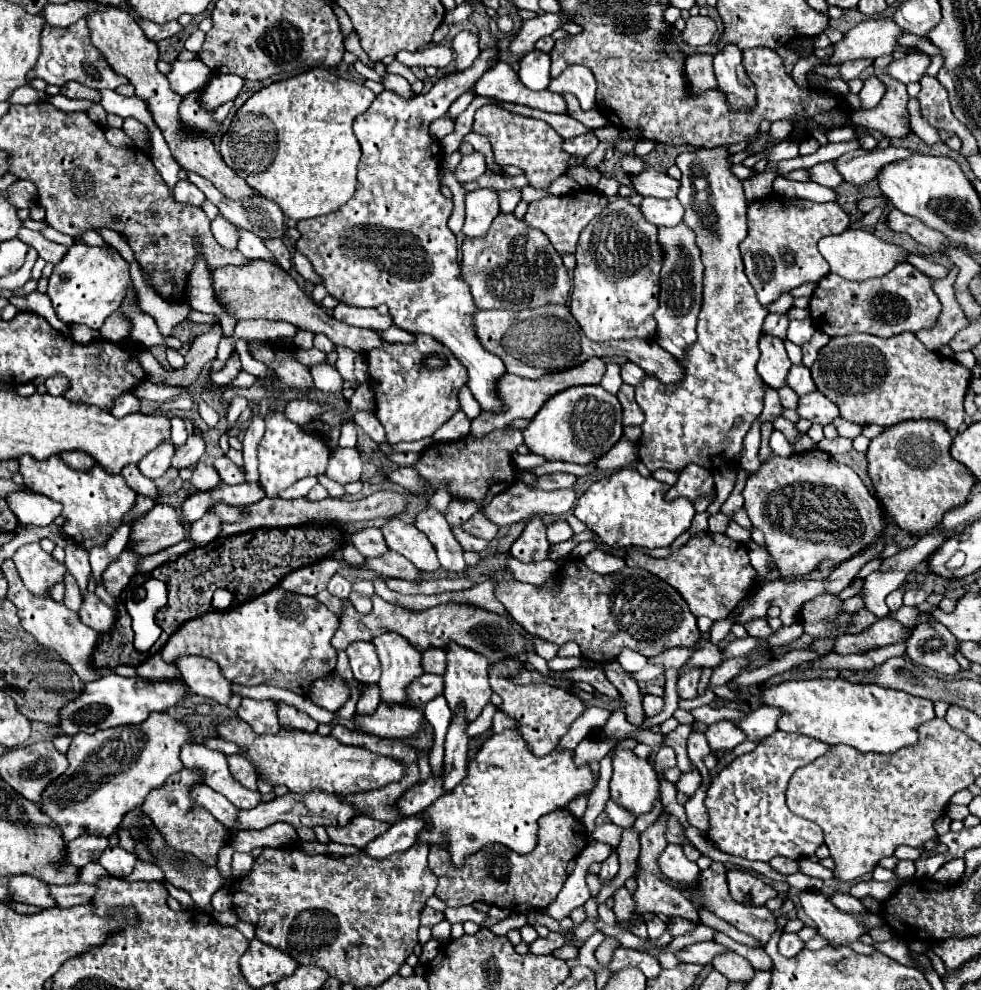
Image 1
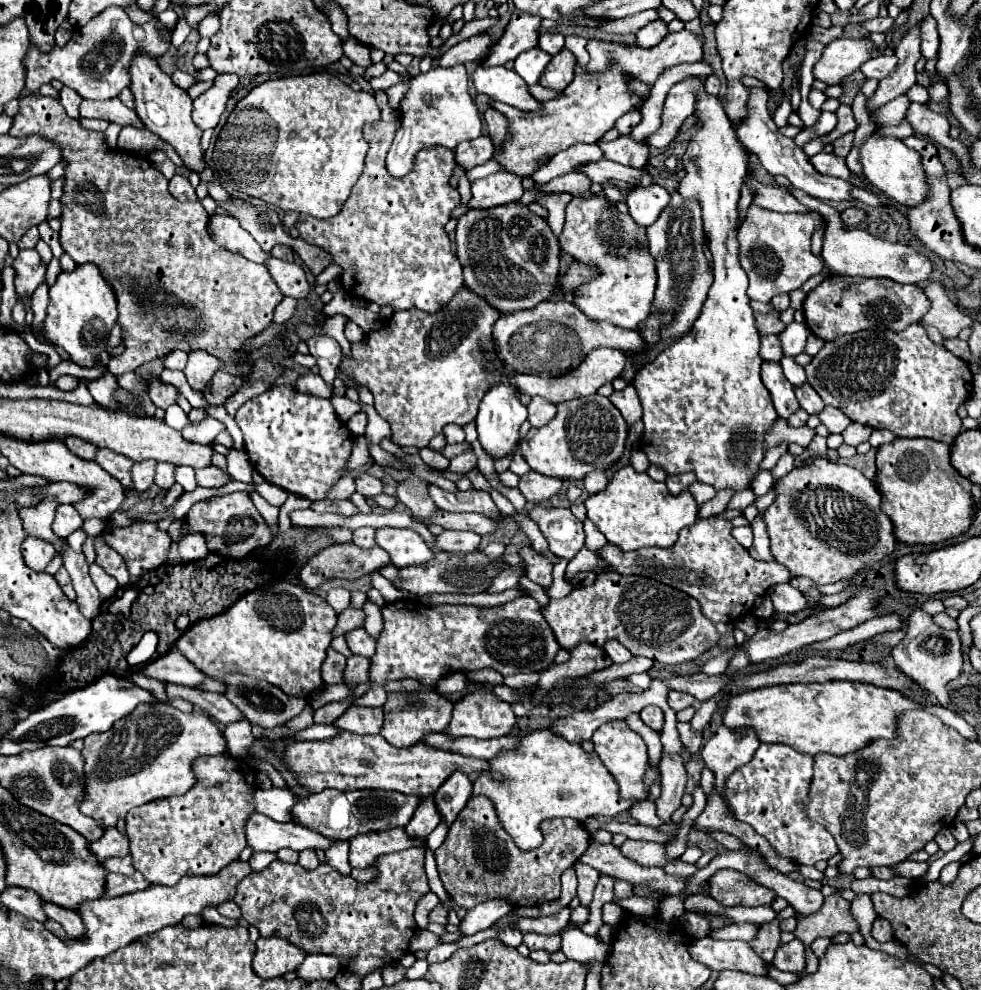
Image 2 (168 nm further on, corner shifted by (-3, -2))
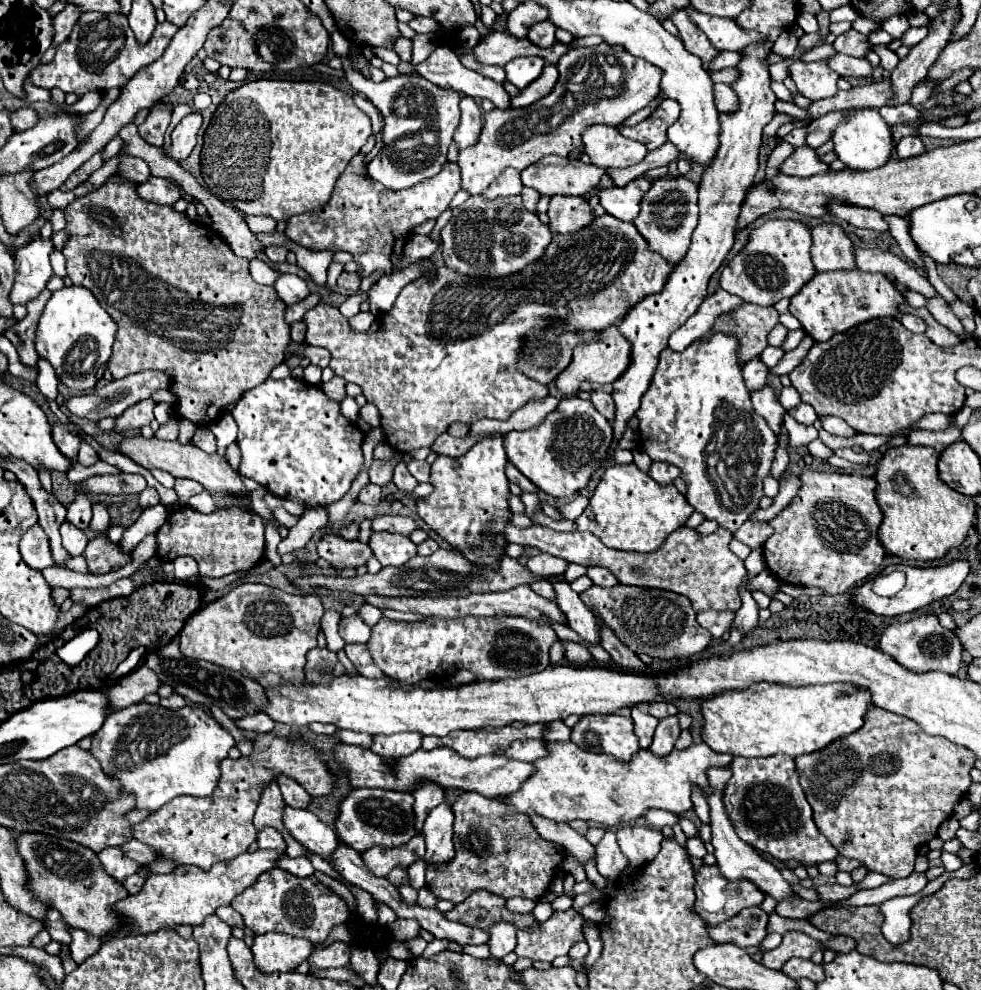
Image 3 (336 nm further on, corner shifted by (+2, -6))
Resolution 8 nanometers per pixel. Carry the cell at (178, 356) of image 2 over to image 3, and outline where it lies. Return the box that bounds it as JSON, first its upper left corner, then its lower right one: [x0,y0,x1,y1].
[65,372,167,420]

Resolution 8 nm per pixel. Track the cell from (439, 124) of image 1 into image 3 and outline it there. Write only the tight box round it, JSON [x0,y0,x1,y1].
[345,72,459,190]

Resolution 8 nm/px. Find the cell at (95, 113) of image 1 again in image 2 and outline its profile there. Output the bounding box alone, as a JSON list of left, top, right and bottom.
[60,86,82,120]

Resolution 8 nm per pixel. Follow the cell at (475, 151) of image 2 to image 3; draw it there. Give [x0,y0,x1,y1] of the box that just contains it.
[453,96,481,148]

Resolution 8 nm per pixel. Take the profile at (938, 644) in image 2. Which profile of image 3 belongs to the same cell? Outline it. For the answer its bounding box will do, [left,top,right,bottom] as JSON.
[879,614,963,674]

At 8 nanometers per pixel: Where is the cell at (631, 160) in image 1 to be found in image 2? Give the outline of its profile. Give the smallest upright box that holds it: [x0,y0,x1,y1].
[598,136,648,168]

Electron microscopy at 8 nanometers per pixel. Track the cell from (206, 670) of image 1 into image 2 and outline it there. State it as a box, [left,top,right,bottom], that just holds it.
[144,648,204,686]

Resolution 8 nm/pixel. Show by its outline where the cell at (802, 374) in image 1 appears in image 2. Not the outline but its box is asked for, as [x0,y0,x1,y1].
[794,382,824,414]

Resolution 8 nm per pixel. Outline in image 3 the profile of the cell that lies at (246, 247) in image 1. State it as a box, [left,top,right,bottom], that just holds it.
[275,274,309,306]

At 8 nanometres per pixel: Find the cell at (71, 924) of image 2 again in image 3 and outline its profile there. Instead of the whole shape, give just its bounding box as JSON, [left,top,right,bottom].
[69,928,101,964]

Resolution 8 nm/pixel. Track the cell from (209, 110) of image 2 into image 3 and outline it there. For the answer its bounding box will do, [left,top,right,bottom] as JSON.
[165,114,201,162]

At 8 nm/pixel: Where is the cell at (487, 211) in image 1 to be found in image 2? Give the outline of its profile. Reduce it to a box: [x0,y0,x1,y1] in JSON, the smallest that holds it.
[468,172,524,210]

